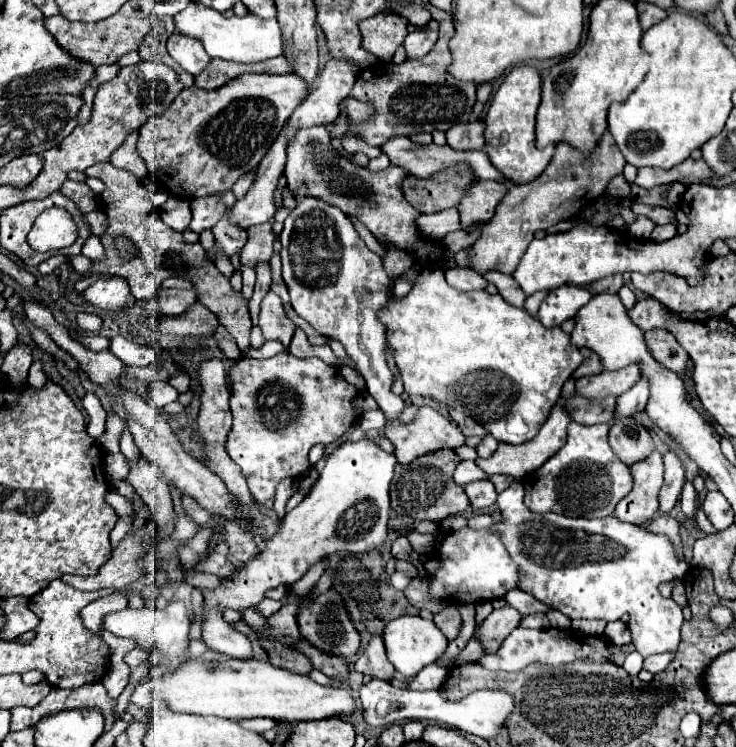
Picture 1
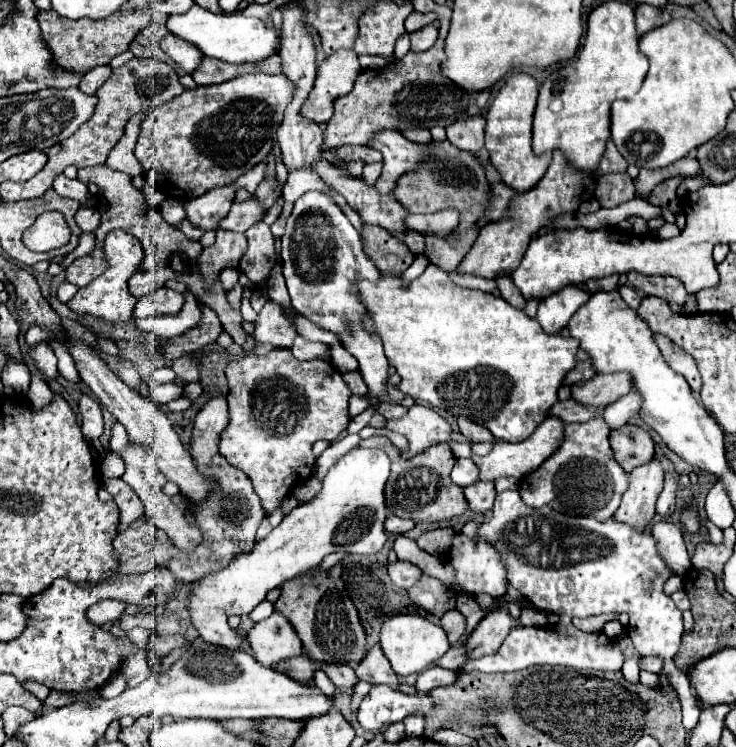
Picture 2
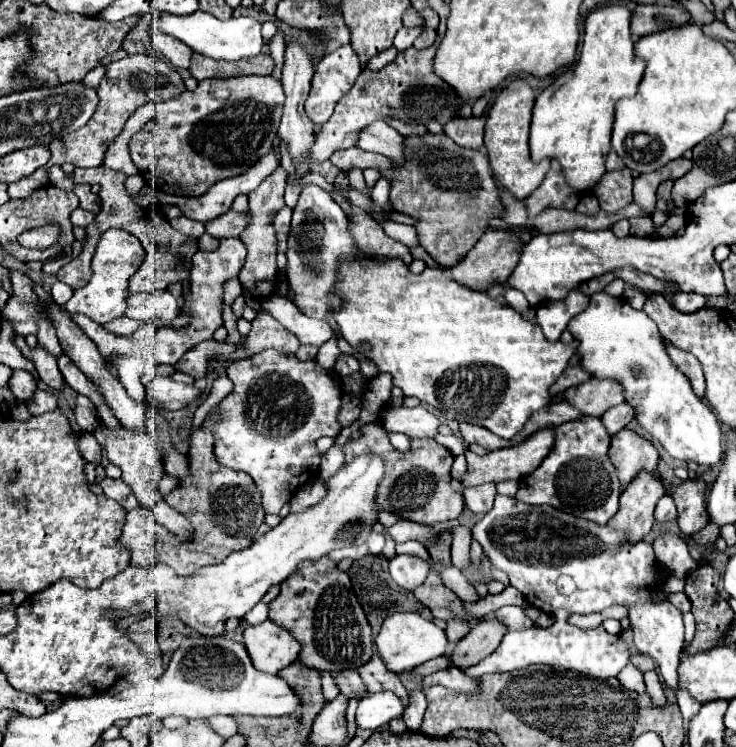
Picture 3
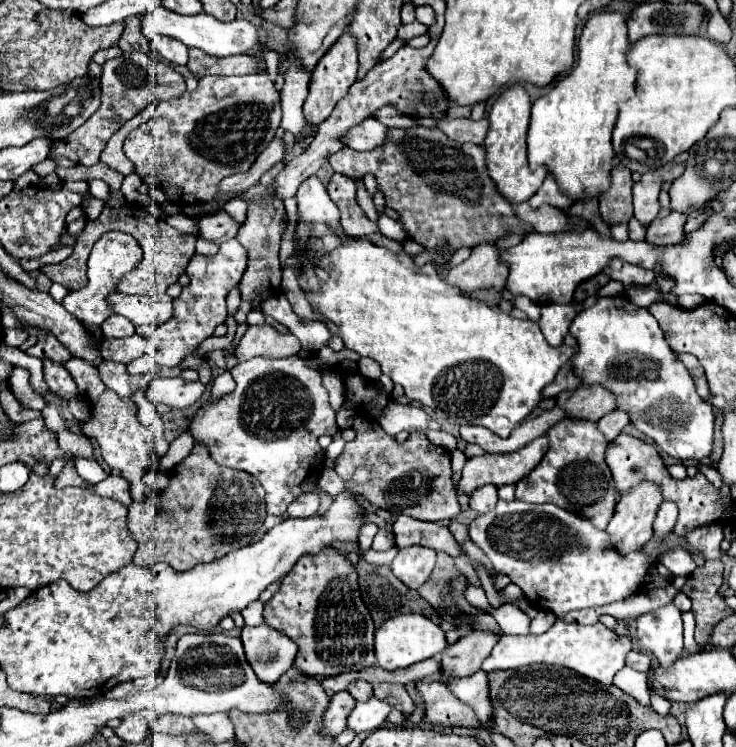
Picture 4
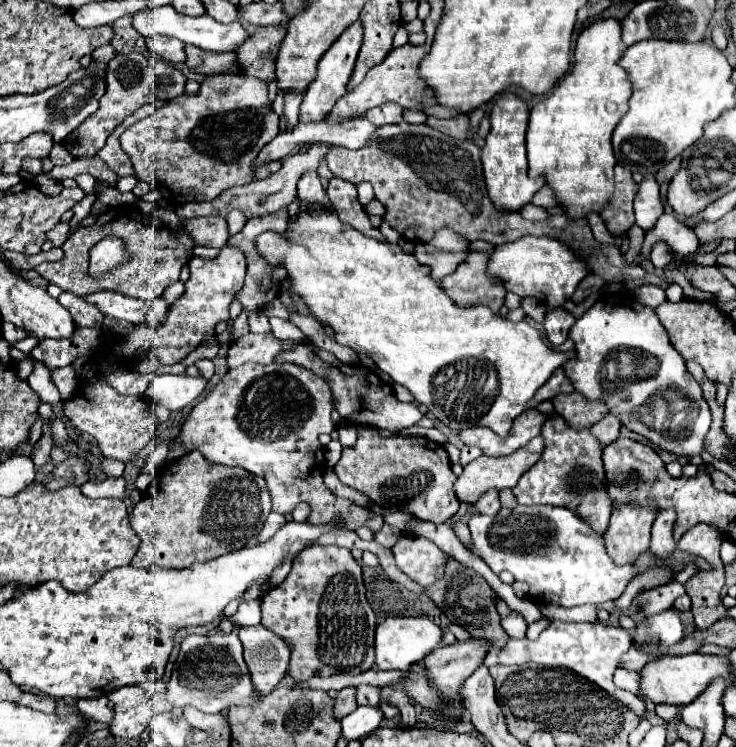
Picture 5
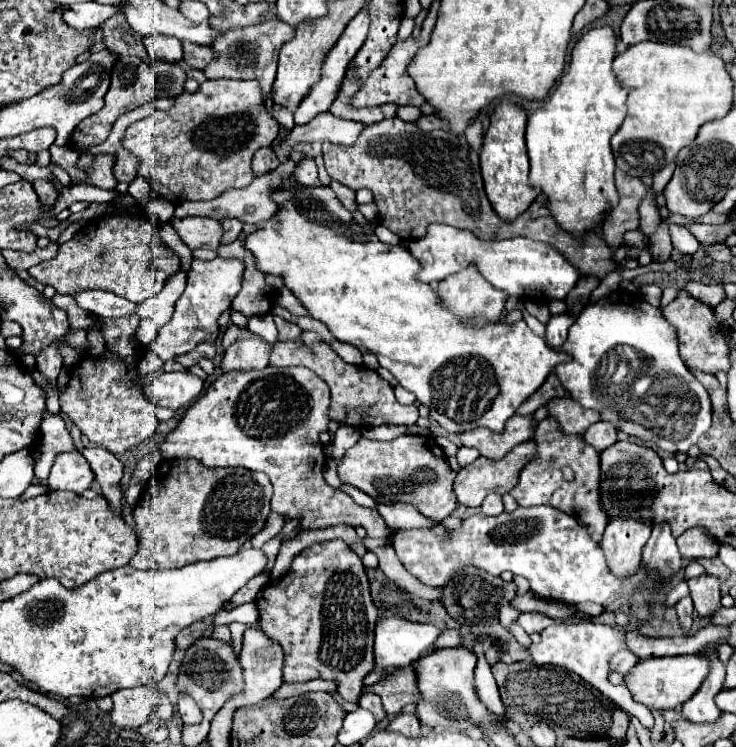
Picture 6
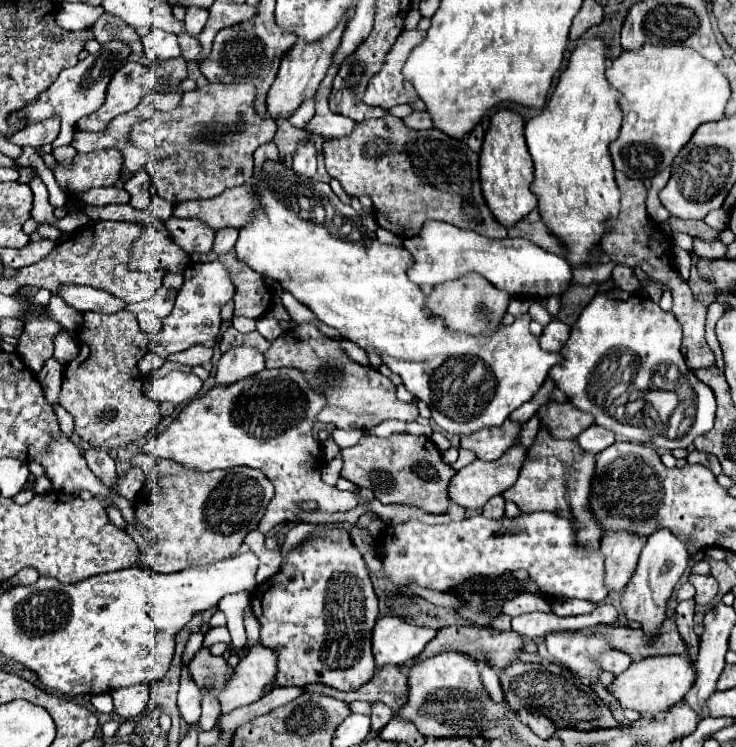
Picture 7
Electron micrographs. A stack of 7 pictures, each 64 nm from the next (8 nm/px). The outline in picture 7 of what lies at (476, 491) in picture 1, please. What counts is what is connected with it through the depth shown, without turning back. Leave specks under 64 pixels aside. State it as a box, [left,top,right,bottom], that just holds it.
[484,496,504,520]

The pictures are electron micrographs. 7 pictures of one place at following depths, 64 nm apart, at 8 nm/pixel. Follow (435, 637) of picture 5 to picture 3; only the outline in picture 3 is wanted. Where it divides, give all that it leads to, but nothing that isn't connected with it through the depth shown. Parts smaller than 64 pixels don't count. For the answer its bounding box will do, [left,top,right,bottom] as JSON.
[376,612,448,672]

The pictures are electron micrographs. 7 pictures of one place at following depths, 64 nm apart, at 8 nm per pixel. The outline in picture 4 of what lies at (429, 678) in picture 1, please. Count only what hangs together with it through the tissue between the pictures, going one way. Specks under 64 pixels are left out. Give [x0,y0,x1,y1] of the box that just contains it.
[442,670,494,728]

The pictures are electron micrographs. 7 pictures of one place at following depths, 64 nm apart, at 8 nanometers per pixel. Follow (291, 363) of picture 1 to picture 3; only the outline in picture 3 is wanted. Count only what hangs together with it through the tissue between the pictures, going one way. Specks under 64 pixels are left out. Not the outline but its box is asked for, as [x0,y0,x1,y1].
[208,350,342,514]

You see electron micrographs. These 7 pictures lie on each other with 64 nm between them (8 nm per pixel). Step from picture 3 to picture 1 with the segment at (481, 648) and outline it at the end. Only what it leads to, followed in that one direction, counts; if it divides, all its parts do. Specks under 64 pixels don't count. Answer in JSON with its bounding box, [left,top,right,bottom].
[476,606,522,654]

